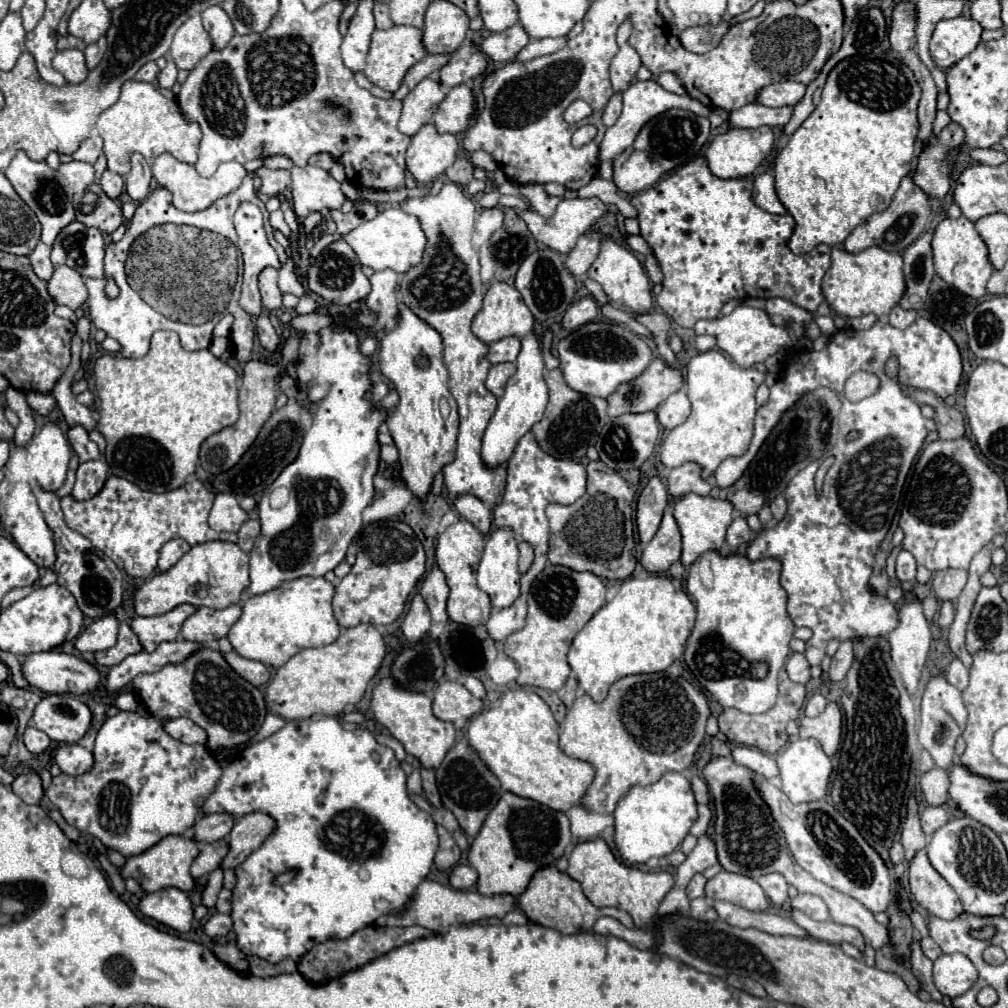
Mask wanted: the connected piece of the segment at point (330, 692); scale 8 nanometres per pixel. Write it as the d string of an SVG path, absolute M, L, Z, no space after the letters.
M372 624L344 628L336 642L322 648L304 648L276 670L264 689L267 711L284 720L344 714L360 702L368 682L378 672L384 654L386 644Z

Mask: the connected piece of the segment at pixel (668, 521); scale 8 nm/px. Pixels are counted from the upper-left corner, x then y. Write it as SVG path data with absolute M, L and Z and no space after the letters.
M668 508L664 512L662 524L660 524L656 536L646 544L640 562L652 574L668 572L668 568L676 560L680 560L680 552L682 552L680 530L678 530L678 524L676 524L676 520L672 516L672 510Z

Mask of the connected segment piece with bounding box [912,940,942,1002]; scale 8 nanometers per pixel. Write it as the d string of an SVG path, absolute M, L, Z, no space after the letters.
M918 940L912 944L912 974L918 978L920 986L934 998L934 1000L942 1000L942 994L938 992L938 988L932 982L932 960L928 960L922 950Z

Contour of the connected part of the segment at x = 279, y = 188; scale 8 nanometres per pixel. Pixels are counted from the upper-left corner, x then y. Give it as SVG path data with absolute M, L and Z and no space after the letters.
M262 166L258 170L258 174L262 178L260 190L268 196L276 196L278 192L282 194L290 186L290 172L288 170L270 170L270 168Z

